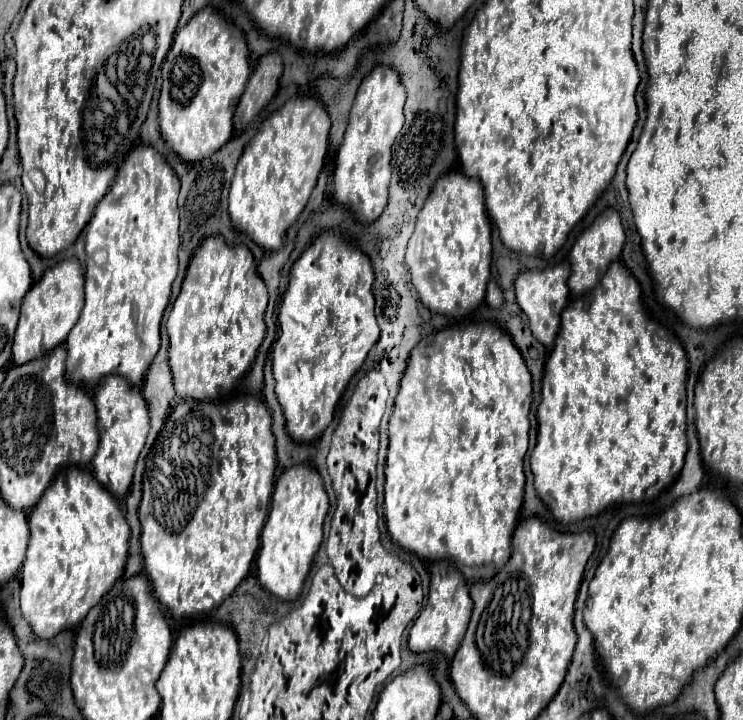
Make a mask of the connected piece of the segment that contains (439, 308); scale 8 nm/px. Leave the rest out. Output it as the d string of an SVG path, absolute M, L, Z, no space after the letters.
M447 172L437 180L425 208L419 212L405 262L421 302L437 314L459 318L485 300L491 276L491 222L479 180L463 172Z

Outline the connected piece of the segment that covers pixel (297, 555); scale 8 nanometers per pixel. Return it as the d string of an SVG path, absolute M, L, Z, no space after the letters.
M311 466L287 468L271 498L269 518L261 532L261 548L257 554L259 584L279 600L295 600L303 590L303 582L311 570L313 558L323 540L323 522L329 510L329 498L319 472Z

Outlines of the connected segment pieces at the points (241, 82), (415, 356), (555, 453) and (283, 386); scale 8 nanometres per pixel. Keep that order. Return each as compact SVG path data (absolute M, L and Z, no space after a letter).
M207 6L175 34L161 72L159 130L165 144L185 162L209 158L233 136L233 108L251 74L243 32Z
M471 324L463 328L445 328L431 336L425 336L417 348L413 348L409 358L409 368L401 380L399 394L395 398L395 410L389 418L389 450L387 450L387 470L385 470L385 526L389 538L401 548L415 552L425 560L451 560L457 570L465 576L467 582L489 580L493 578L511 556L511 536L515 532L519 510L523 504L525 490L525 474L523 474L523 458L529 442L529 408L533 402L533 386L531 374L525 366L523 356L513 346L511 338L497 324Z
M617 262L611 264L605 276L601 278L601 294L583 296L575 304L571 304L563 316L561 316L561 332L555 340L555 348L549 354L549 360L545 364L545 376L543 376L543 400L537 410L539 420L539 436L537 446L531 454L531 470L535 476L535 490L541 496L541 500L549 506L553 516L559 522L577 522L589 516L601 514L607 506L617 502L649 502L663 490L667 490L675 478L679 476L683 464L685 464L685 452L687 452L687 436L685 436L685 406L687 406L687 394L685 394L685 382L687 382L687 354L681 346L681 342L675 338L675 334L665 332L657 322L653 322L647 312L643 310L639 298L641 290L637 280L627 272L627 268Z
M321 232L291 268L289 286L279 308L281 336L273 348L273 376L277 382L275 394L285 414L287 432L295 442L311 442L325 432L333 420L335 406L345 386L377 342L379 326L375 320L375 298L371 292L373 280L375 274L371 260L357 246L341 240L333 232Z

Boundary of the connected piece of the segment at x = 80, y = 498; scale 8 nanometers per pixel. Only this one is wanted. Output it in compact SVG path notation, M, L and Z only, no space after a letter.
M65 468L57 480L45 490L45 496L29 514L29 548L19 572L21 582L21 612L29 620L33 632L41 638L53 638L63 628L71 630L81 624L87 612L101 602L105 592L123 576L129 550L129 524L119 504L93 480L93 474L79 468Z

